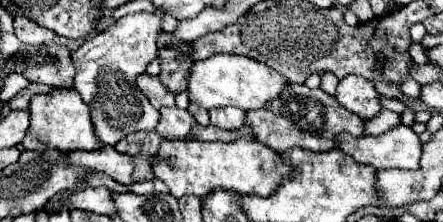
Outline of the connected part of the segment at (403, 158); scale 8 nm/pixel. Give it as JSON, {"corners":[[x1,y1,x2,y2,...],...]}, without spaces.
{"corners":[[398,125,390,131,386,131,384,135,378,135,378,137,372,137,372,135,350,137,348,133,340,133,340,137,336,137,336,145,344,153,352,155,358,163,370,163,378,171,384,171,384,169,418,169,420,155,422,155,422,141,406,125]]}

